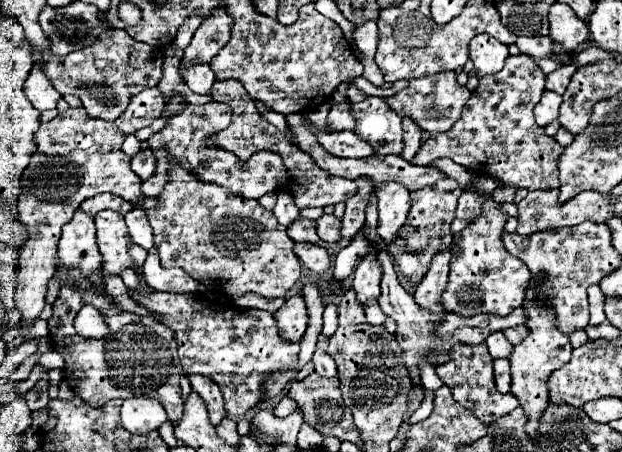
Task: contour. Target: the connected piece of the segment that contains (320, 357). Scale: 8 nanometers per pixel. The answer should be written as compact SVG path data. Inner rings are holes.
M316 350L312 356L312 362L316 366L316 374L320 376L336 376L336 362L332 360L332 356L328 356L324 350Z

